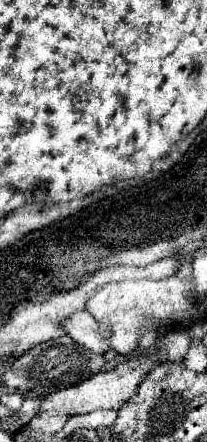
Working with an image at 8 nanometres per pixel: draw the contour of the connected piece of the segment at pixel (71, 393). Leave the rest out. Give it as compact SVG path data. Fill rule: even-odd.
M149 355L145 359L133 357L125 363L119 363L115 369L93 375L91 379L87 379L79 385L73 385L73 387L51 393L49 397L45 397L45 401L41 405L41 411L65 411L69 415L83 415L83 413L91 413L91 411L97 411L97 409L119 409L123 401L127 401L129 397L133 397L137 393L137 387L143 381L143 377L153 367L157 367L159 363L161 361L159 361L157 355Z

